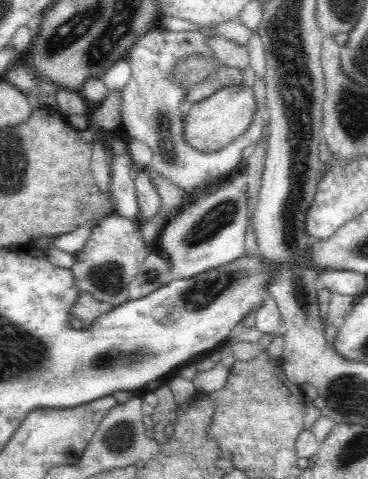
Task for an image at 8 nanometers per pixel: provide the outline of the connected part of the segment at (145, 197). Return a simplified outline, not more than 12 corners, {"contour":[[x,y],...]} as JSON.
{"contour":[[134,168],[142,225],[161,210],[162,201],[145,168]]}

